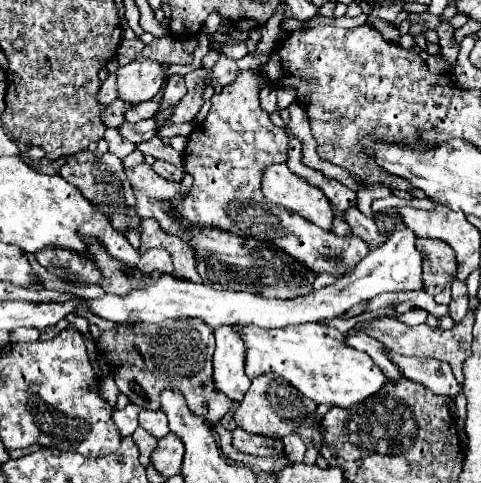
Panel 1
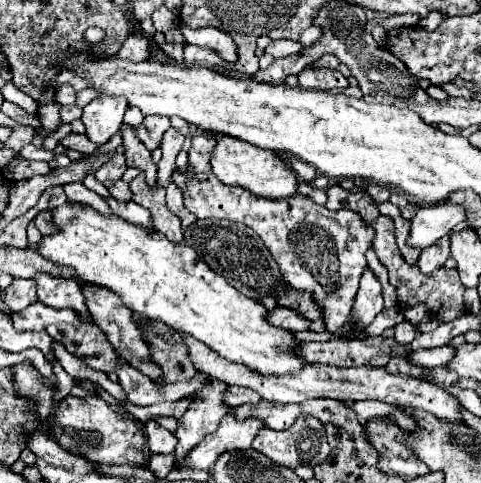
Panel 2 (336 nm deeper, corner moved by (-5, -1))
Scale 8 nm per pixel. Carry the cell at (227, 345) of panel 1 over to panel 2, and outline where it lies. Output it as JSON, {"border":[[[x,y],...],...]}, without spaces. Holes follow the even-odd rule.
{"border":[[[211,381],[199,391],[199,397],[189,405],[187,413],[177,421],[175,437],[179,439],[175,447],[175,467],[183,465],[187,453],[207,435],[213,433],[219,421],[227,415],[227,405],[223,403],[223,393],[227,385],[221,381]]]}

